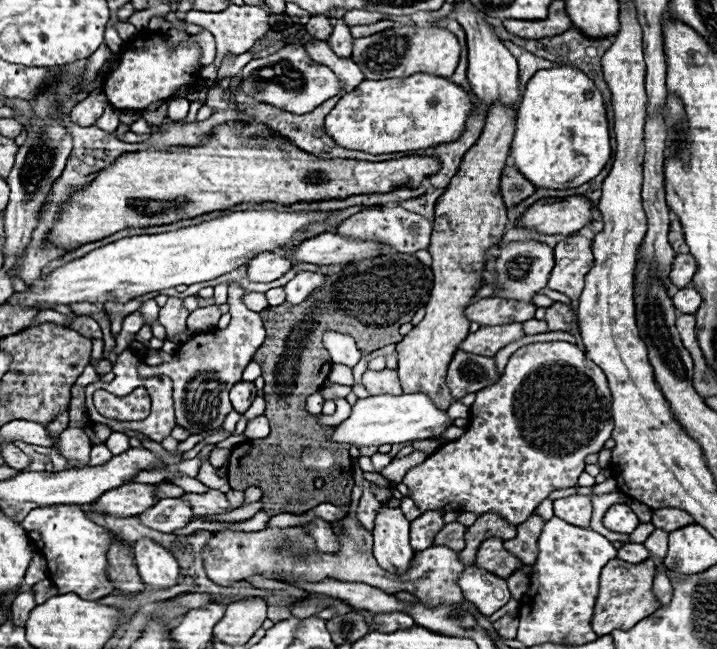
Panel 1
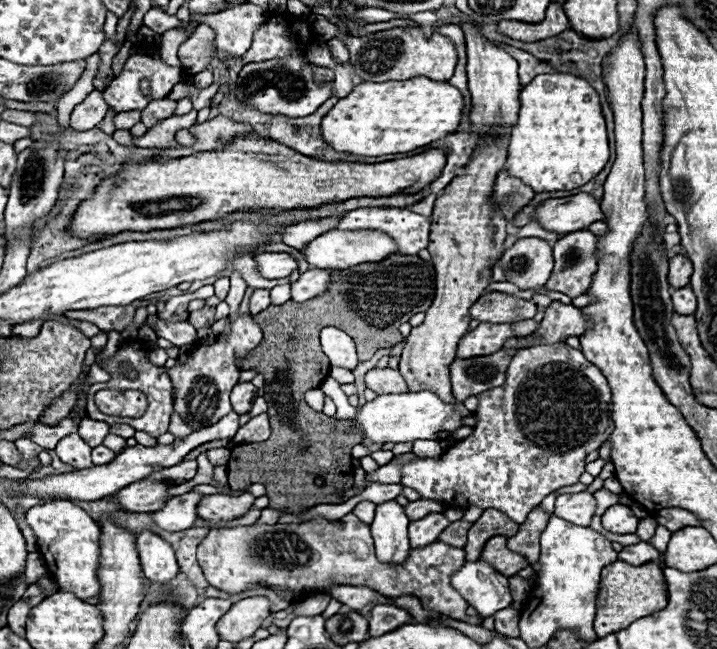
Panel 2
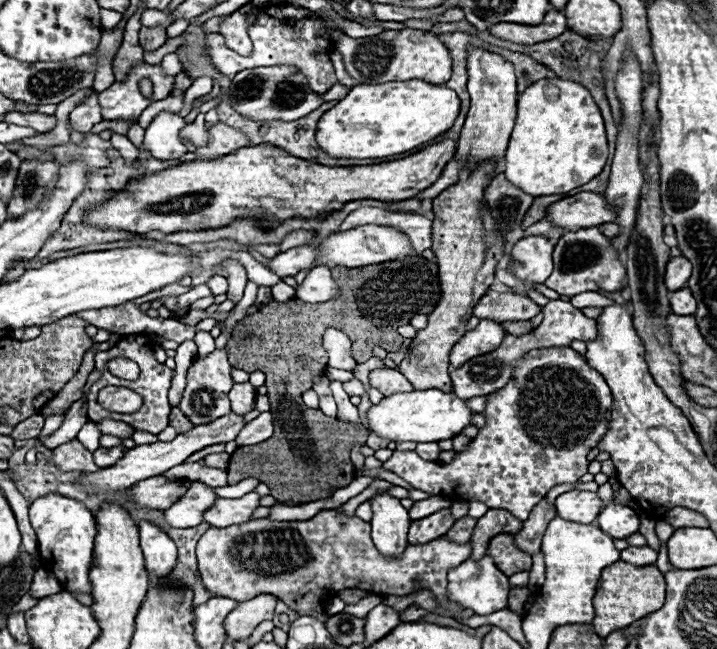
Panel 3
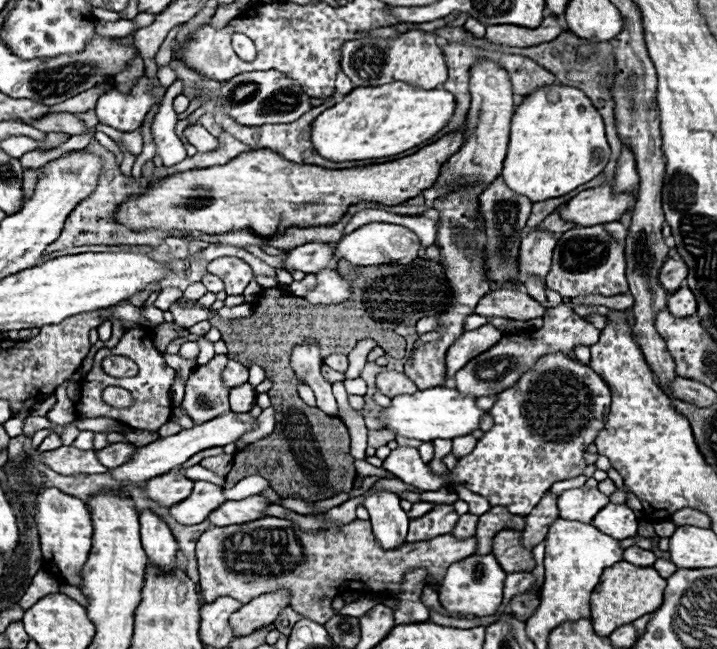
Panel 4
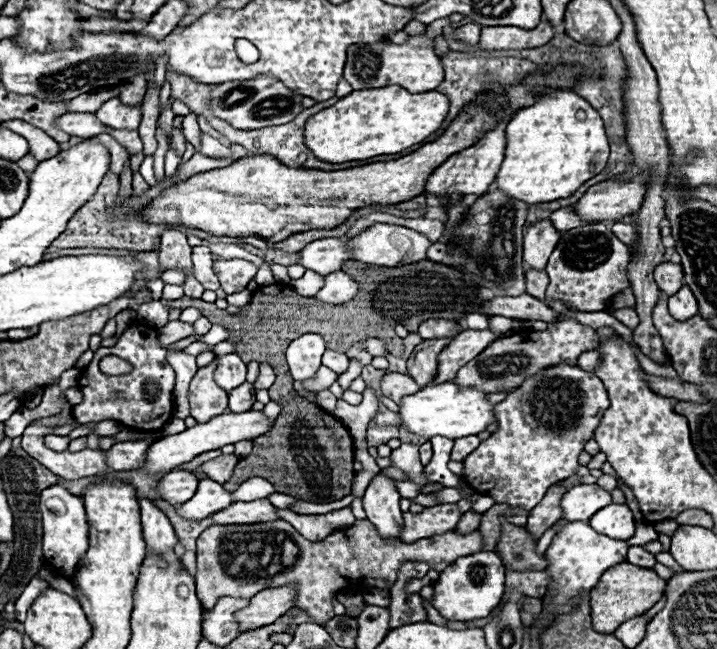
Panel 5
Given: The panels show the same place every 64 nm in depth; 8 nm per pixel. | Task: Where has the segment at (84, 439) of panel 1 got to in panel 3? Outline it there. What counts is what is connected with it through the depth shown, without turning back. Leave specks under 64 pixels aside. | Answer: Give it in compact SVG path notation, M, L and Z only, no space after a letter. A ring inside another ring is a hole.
M70 442L70 444L64 444L64 446L58 446L52 450L50 454L50 462L56 464L58 470L62 472L96 472L96 470L102 470L100 466L96 466L94 458L92 458L92 452L88 452L84 446L74 446L78 442Z

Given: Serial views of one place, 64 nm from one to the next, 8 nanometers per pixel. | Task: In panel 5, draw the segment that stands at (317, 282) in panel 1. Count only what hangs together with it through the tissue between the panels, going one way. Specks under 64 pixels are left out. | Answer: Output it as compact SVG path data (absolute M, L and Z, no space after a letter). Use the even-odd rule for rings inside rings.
M338 270L336 274L326 276L326 284L316 294L316 298L328 304L344 304L344 302L350 302L356 294L358 294L356 280L352 280L348 274Z

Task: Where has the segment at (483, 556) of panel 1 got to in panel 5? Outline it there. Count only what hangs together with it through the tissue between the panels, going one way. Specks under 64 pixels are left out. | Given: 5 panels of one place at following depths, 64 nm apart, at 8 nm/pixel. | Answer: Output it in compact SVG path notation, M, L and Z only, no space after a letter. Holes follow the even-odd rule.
M504 524L504 534L498 542L498 552L504 564L512 570L546 570L548 560L536 552L538 540L526 528Z

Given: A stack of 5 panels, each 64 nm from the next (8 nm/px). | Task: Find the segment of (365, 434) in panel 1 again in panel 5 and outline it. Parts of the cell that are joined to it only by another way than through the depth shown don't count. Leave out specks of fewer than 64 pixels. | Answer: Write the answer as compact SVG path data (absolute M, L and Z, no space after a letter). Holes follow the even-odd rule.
M444 382L438 386L426 386L420 392L402 398L400 412L402 424L422 436L446 436L446 438L462 438L484 432L492 422L496 422L494 404L488 402L488 394L478 388L462 388L454 382Z

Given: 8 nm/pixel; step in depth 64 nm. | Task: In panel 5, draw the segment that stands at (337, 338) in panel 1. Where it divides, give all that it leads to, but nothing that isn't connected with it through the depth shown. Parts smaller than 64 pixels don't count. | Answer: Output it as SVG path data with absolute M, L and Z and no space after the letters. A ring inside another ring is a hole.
M326 350L324 352L322 364L326 368L330 368L332 372L336 372L336 374L342 374L342 372L348 370L348 358L346 358L346 354L340 354L340 352L334 352L334 350Z

